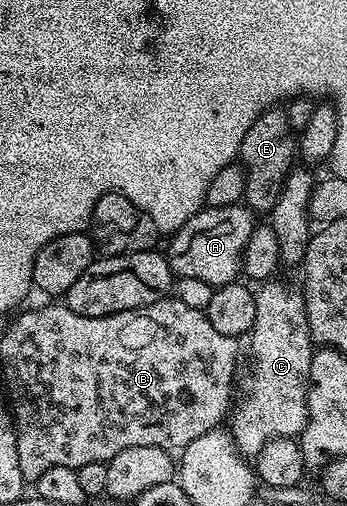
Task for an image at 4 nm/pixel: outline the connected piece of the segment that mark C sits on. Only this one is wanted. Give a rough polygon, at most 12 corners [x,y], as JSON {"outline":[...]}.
{"outline":[[255,294],[250,392],[228,419],[246,457],[301,436],[316,344],[305,294]]}

